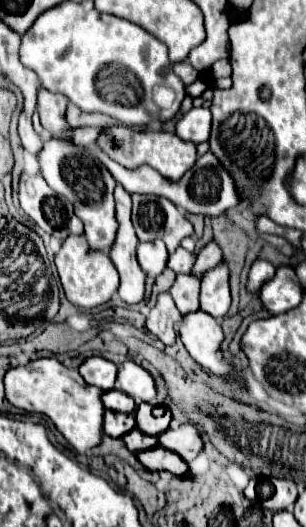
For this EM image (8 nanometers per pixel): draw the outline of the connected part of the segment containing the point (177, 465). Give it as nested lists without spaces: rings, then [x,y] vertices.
[[[152,447],[148,451],[140,451],[140,453],[136,453],[136,457],[150,471],[172,471],[174,475],[188,475],[190,473],[186,463],[178,455],[164,449],[164,447]]]

